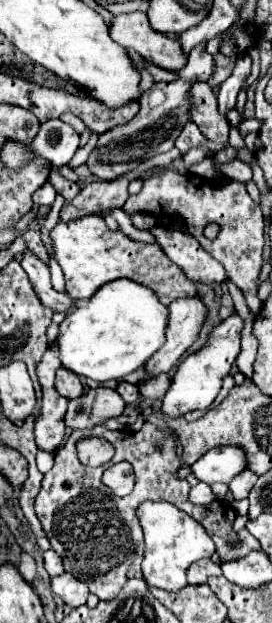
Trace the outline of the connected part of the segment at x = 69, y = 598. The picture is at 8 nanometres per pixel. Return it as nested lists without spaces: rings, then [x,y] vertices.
[[[62,573],[58,577],[52,577],[50,581],[52,581],[54,595],[58,595],[70,607],[84,605],[88,595],[90,595],[88,587],[82,581],[78,581],[76,577],[72,577],[70,573]]]

